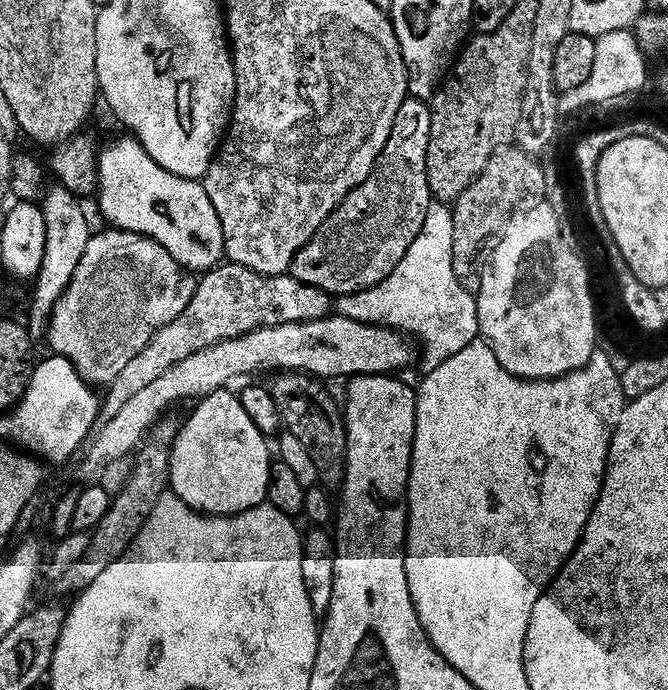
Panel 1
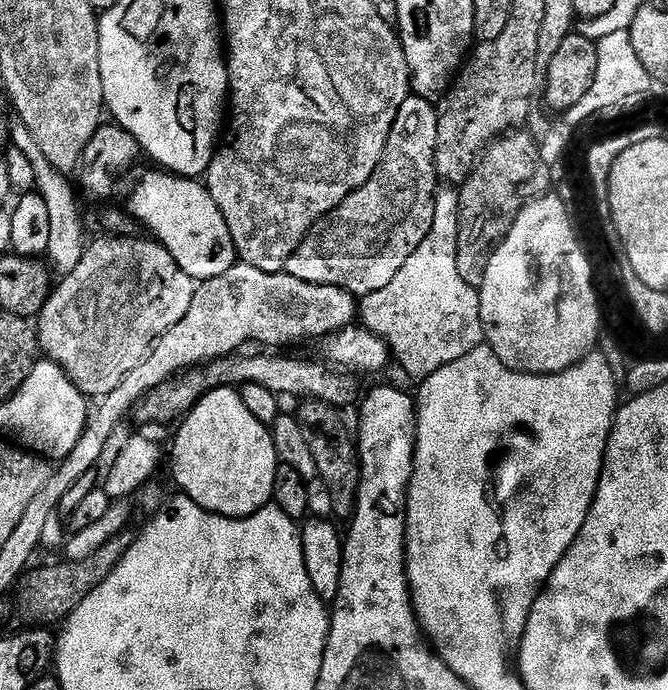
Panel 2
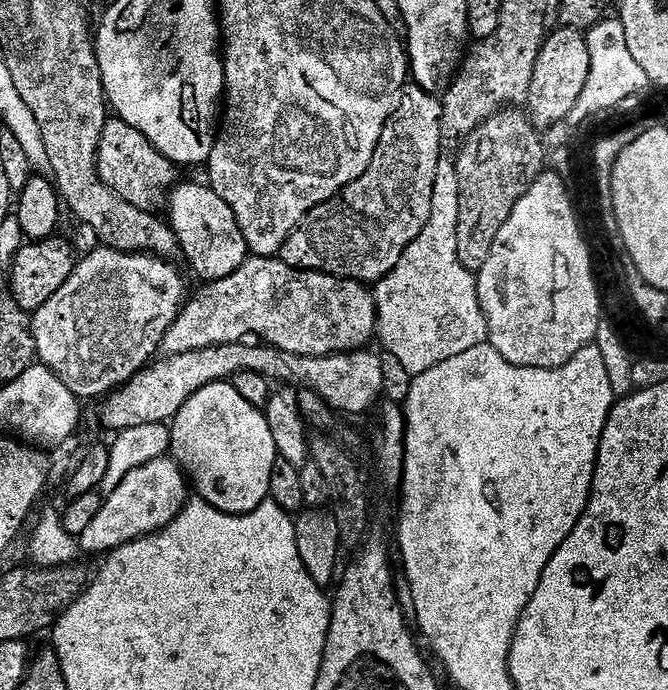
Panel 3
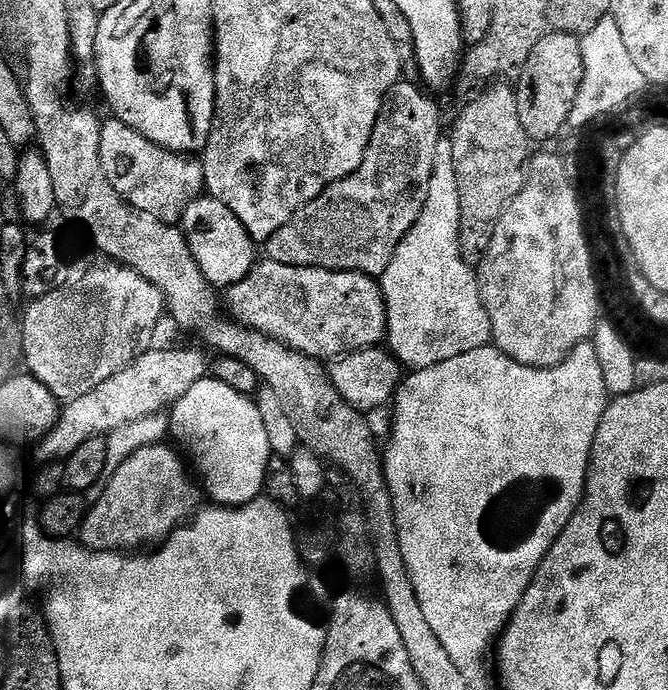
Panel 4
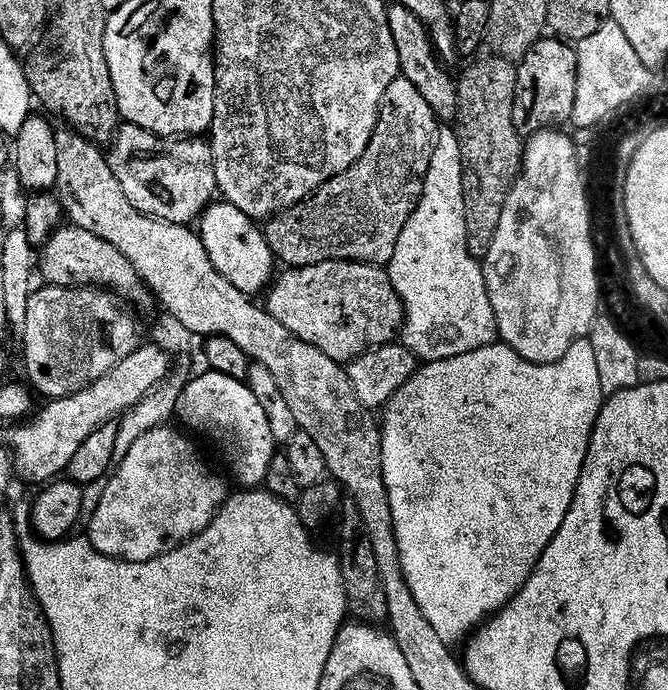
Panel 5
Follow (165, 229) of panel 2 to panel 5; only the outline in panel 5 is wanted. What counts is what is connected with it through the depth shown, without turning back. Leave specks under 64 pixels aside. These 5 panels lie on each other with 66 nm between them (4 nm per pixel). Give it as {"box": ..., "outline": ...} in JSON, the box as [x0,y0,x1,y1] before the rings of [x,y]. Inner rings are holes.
{"box":[198,204,278,297],"outline":[[[209,204],[198,221],[198,235],[206,246],[206,254],[210,254],[210,262],[214,262],[214,270],[218,270],[218,274],[222,274],[222,278],[226,278],[230,286],[255,297],[256,292],[263,293],[273,283],[278,272],[278,261],[264,237],[263,227],[242,214],[242,210],[238,210],[233,204]]]}

